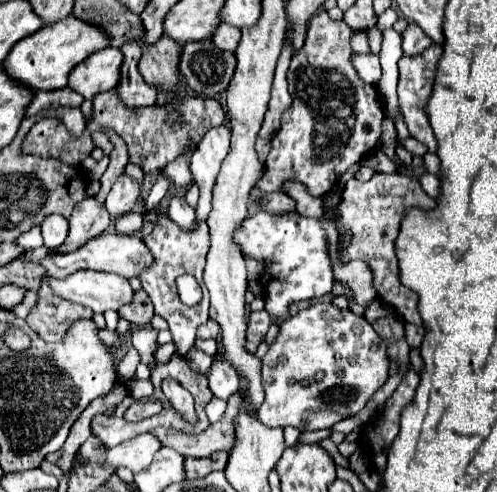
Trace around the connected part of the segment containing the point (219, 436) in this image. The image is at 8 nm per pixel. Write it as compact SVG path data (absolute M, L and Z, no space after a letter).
M240 394L230 396L228 408L224 416L210 424L202 434L190 436L190 434L178 434L166 428L152 430L152 434L160 440L162 446L170 446L178 450L182 456L192 456L192 458L208 458L212 452L218 450L232 450L234 446L234 416L238 416L242 398Z

